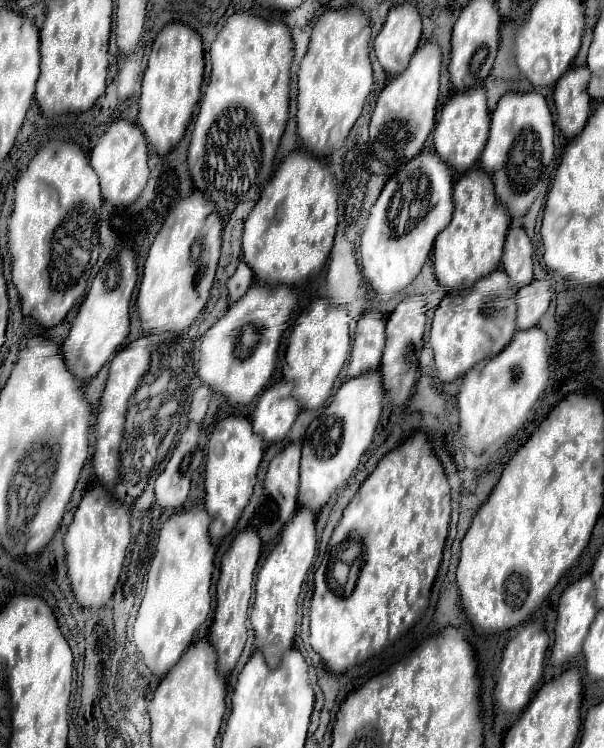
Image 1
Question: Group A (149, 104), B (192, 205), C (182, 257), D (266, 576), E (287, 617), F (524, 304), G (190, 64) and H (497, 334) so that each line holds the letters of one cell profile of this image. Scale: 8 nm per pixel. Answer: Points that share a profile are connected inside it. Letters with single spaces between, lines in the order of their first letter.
A G
B C
D E
F
H

